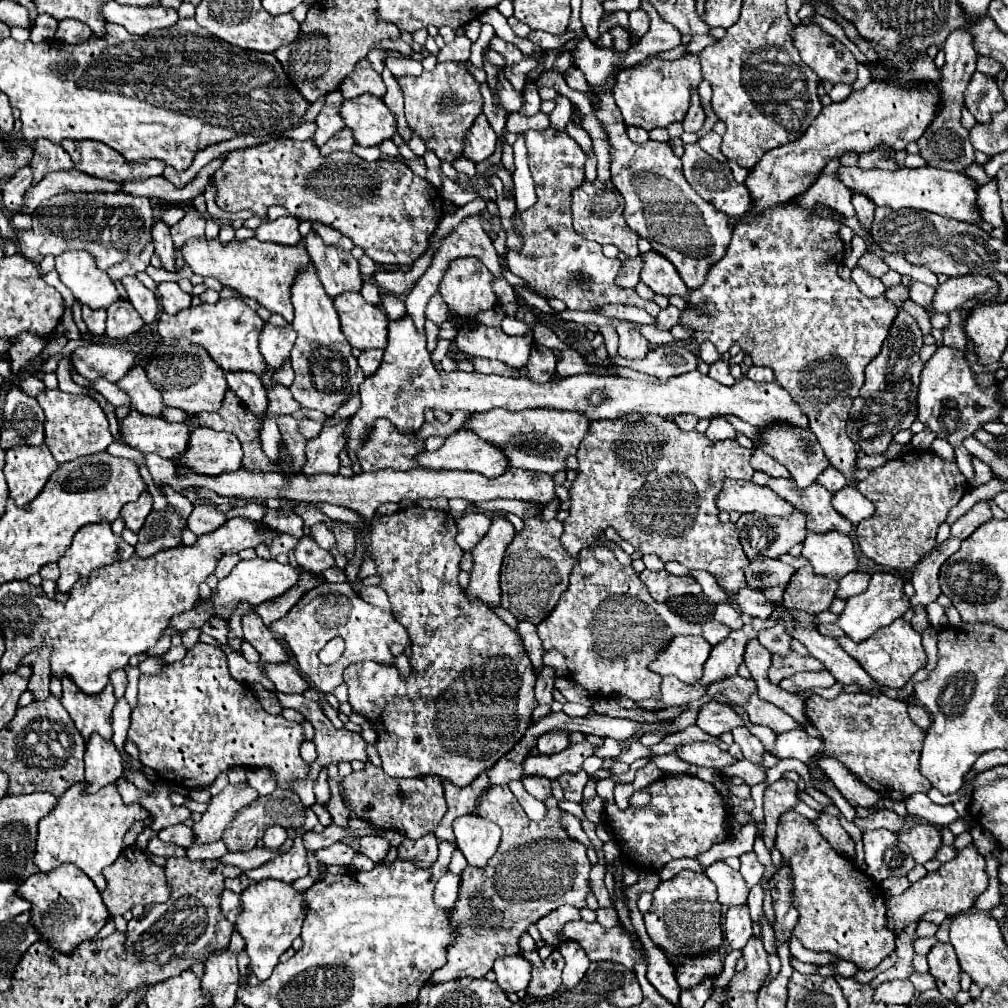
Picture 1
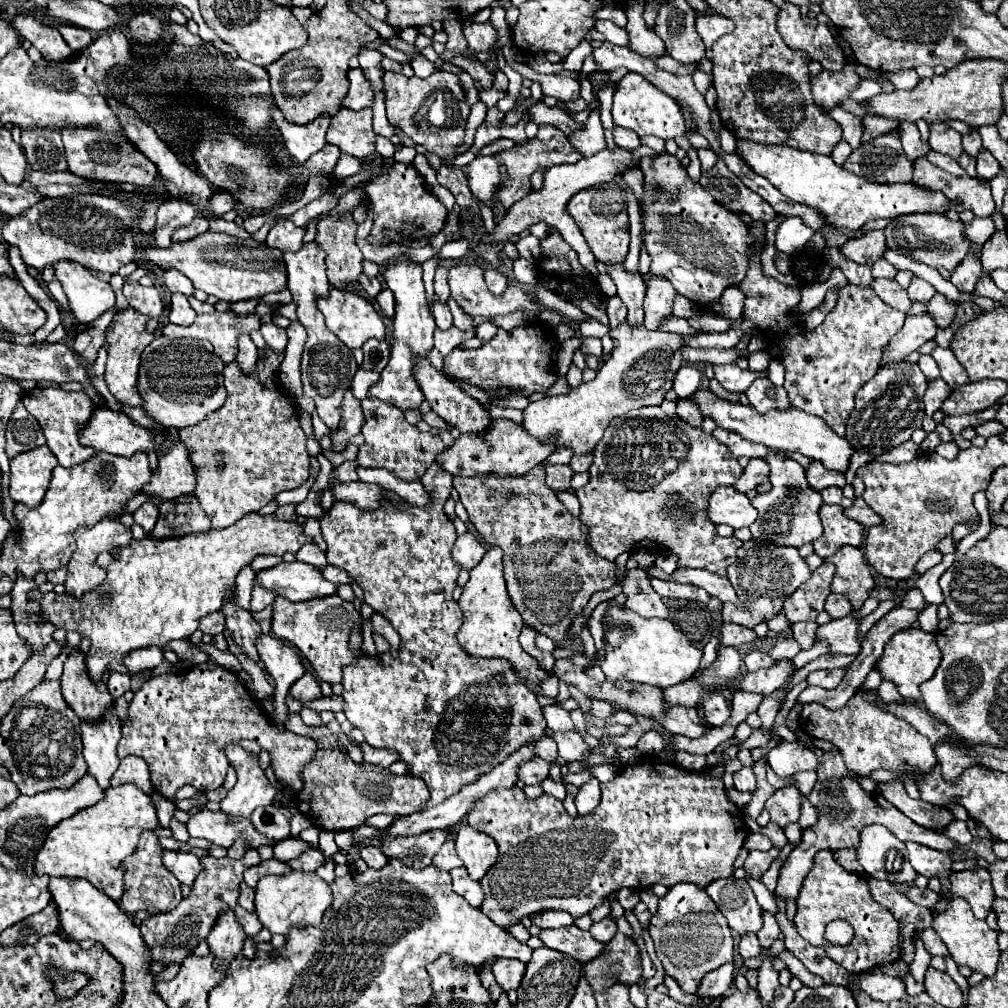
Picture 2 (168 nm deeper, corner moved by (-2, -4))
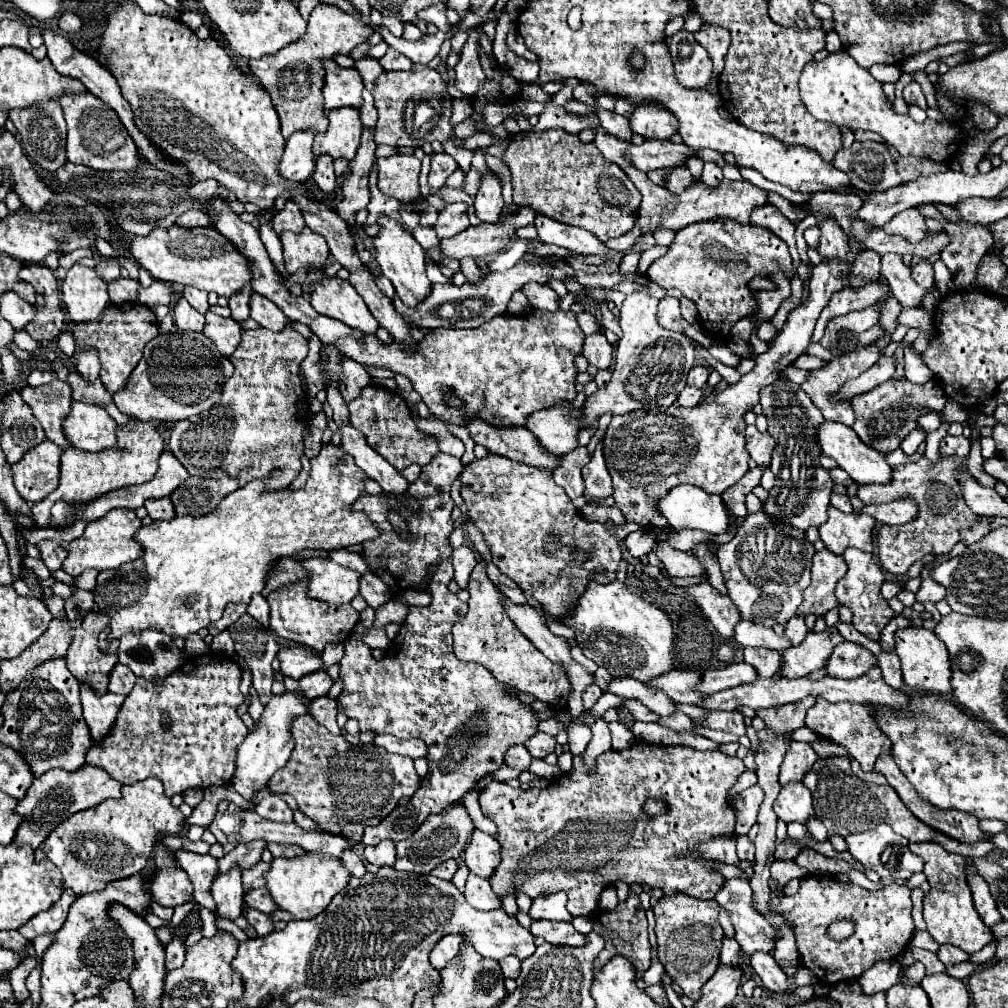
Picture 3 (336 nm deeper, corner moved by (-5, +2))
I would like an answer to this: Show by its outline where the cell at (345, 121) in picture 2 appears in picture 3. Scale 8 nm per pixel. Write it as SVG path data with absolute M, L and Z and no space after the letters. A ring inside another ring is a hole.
M333 109L327 111L327 119L329 119L327 131L315 135L315 143L313 143L315 157L329 155L331 159L351 161L357 153L357 143L363 131L363 125L359 121L359 111Z

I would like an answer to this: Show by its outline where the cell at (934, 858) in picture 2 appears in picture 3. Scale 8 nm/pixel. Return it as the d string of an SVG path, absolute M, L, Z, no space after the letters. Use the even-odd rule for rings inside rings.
M911 843L909 849L923 859L923 873L931 885L923 899L923 919L927 931L937 943L951 943L967 953L975 953L993 941L991 929L981 921L973 907L971 889L967 885L965 857L945 851L939 843Z

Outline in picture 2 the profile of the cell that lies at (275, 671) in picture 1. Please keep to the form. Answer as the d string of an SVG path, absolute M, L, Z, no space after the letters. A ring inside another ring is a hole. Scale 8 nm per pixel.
M304 673L288 691L294 699L306 703L306 701L314 701L314 699L320 699L322 693L320 693L320 685L316 683L316 677L310 675L310 673Z

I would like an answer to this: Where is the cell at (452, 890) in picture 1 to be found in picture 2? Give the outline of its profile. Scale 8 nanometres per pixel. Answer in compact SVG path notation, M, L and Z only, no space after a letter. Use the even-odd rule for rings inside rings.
M462 877L462 879L454 879L454 893L464 897L472 907L480 907L482 899L484 899L484 893L480 889L480 883L470 879L470 877Z

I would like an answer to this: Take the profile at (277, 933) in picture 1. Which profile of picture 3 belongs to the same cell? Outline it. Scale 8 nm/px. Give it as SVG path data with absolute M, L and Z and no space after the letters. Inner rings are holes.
M305 853L301 857L277 857L271 861L269 871L263 875L267 889L271 889L271 895L275 897L275 903L283 911L289 911L295 915L295 919L311 919L317 917L325 907L331 903L331 899L347 887L351 873L345 869L343 861L333 855L325 853Z

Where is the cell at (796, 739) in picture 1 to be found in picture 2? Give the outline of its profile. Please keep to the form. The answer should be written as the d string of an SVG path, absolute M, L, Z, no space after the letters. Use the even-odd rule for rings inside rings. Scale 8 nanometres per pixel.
M782 741L778 747L770 749L766 759L778 777L788 777L798 771L814 771L818 765L814 749L790 741Z

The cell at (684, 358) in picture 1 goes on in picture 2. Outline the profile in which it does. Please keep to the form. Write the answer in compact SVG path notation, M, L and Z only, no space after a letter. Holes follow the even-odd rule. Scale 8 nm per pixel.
M682 365L674 375L672 389L680 399L684 399L692 395L692 391L696 391L698 385L700 385L700 371L694 365Z

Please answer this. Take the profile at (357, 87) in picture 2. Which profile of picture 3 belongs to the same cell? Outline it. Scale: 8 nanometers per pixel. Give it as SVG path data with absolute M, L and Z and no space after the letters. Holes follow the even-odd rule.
M325 59L325 83L323 83L323 95L325 103L323 109L341 109L341 107L353 107L357 109L361 105L361 91L363 91L363 79L355 69L339 67L335 61Z

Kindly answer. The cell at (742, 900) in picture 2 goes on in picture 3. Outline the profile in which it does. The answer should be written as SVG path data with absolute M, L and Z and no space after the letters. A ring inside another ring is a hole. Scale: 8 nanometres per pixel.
M737 877L729 879L715 895L715 901L731 913L735 939L745 955L753 955L755 951L775 951L775 941L781 933L775 931L761 913L753 911L749 881Z

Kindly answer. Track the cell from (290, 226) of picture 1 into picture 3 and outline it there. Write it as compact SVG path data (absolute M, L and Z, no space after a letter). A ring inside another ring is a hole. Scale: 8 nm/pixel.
M287 201L283 205L283 209L277 211L275 217L273 217L273 229L275 229L275 233L281 233L281 231L299 231L303 227L305 227L303 213L301 213L299 205L293 203L293 201Z

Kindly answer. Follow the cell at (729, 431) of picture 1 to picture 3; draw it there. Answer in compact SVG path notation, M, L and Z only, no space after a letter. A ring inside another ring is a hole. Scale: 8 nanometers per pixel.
M747 425L747 451L755 459L755 463L763 469L771 465L771 453L775 447L775 439L769 433L759 433L755 425Z

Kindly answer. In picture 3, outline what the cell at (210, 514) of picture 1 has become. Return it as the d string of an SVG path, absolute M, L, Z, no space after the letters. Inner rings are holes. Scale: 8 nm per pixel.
M289 323L283 331L273 333L269 329L243 331L241 343L229 361L235 367L231 379L223 385L221 399L209 411L177 421L171 429L169 449L177 461L189 471L189 475L219 479L223 475L237 477L243 485L251 479L263 479L269 489L283 489L301 471L303 455L303 431L307 423L307 395L301 387L299 365L307 357L309 343Z

